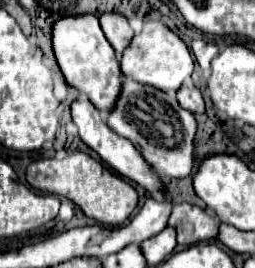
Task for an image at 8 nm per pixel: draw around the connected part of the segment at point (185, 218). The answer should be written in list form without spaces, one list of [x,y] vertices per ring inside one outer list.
[[[189,203],[175,205],[167,225],[177,231],[177,245],[201,243],[201,241],[209,241],[217,235],[217,225],[205,213],[205,209],[201,209],[197,205],[189,205]]]

